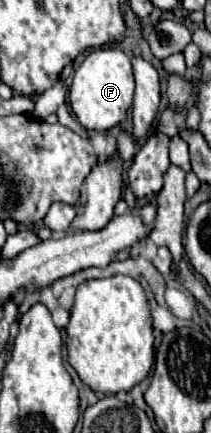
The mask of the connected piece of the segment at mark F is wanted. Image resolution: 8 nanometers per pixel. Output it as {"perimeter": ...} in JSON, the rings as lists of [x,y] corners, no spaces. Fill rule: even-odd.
{"perimeter":[[[94,48],[74,72],[70,106],[86,130],[110,130],[128,118],[134,98],[134,76],[130,58],[120,48]]]}

